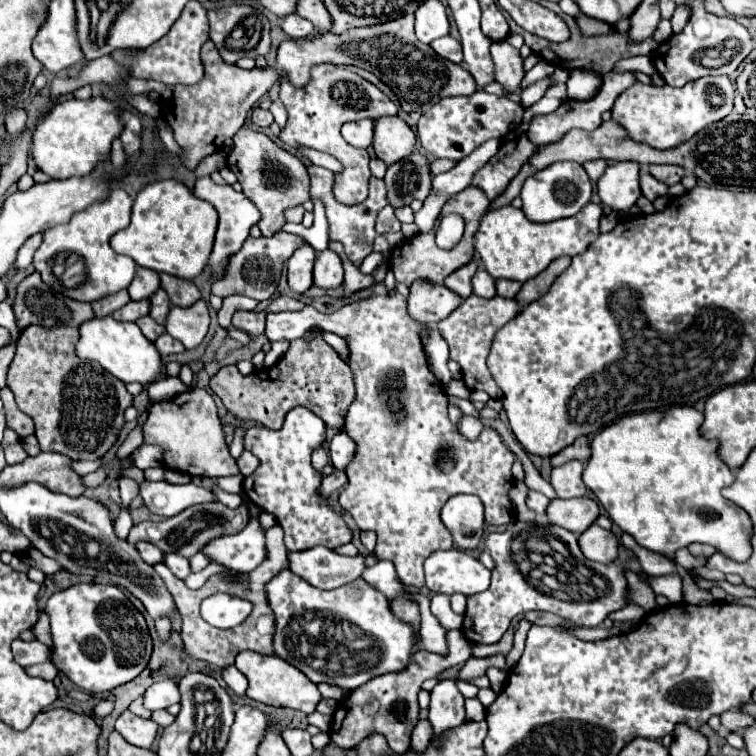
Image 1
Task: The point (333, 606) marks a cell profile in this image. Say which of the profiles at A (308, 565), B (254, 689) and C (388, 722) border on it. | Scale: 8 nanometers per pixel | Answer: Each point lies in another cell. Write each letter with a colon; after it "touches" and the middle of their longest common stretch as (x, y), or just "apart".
A: touches (319, 587)
B: touches (296, 668)
C: touches (384, 674)

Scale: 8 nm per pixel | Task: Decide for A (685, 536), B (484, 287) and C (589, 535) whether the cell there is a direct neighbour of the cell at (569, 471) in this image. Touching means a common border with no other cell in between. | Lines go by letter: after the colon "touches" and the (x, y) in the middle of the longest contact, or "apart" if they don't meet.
A: touches (583, 481)
B: apart
C: apart

